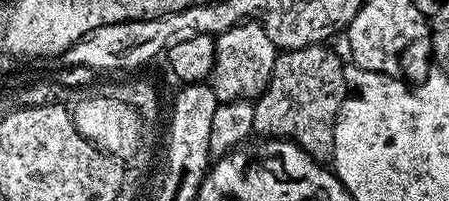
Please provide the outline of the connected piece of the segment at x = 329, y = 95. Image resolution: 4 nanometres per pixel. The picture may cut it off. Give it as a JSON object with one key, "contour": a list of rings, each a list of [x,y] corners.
{"contour":[[[325,44],[309,45],[279,52],[268,87],[254,102],[254,133],[262,139],[292,141],[311,155],[322,153],[326,163],[334,160],[336,123],[346,101],[348,69],[326,49]]]}

